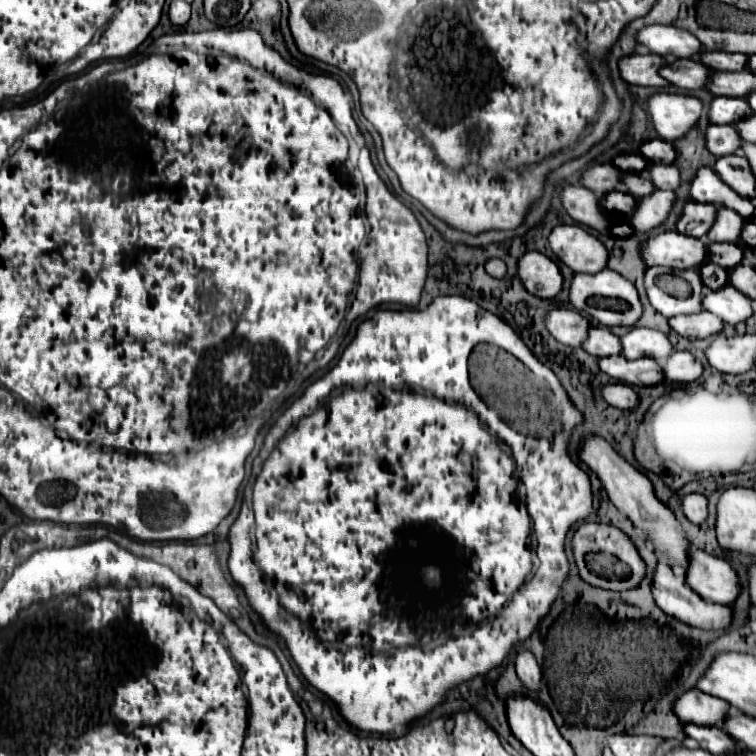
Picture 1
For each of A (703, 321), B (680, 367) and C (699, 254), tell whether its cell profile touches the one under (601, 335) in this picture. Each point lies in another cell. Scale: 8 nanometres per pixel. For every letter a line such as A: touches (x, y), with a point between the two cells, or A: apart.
A: apart
B: apart
C: apart

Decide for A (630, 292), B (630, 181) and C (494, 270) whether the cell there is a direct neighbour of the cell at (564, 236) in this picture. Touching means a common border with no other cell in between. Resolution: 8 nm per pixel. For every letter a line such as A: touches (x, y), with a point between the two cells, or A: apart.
A: touches (590, 273)
B: apart
C: apart

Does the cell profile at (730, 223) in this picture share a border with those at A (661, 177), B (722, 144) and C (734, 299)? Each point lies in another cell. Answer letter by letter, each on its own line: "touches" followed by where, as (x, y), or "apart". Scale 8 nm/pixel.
A: apart
B: apart
C: apart

